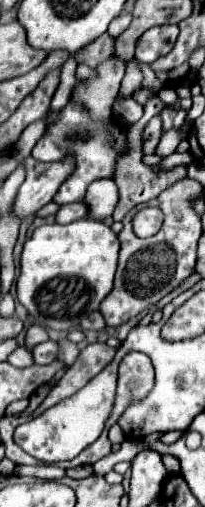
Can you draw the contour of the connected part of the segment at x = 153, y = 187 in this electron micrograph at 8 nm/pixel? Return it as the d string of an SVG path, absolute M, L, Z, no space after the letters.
M153 95L151 99L147 99L147 103L143 105L145 113L143 113L143 119L139 119L139 123L133 123L125 129L125 153L117 159L117 167L115 167L115 177L113 181L117 183L117 189L119 189L119 201L115 205L115 211L113 211L113 219L115 221L121 221L125 217L125 213L133 207L133 205L139 205L139 203L147 203L149 199L153 199L155 195L159 195L163 189L167 189L171 183L175 183L177 179L183 179L183 175L187 175L187 167L175 167L173 171L155 171L153 167L147 167L141 163L143 159L143 151L141 151L141 131L145 127L145 123L155 117L159 111L165 109L165 103L159 99L159 95Z

